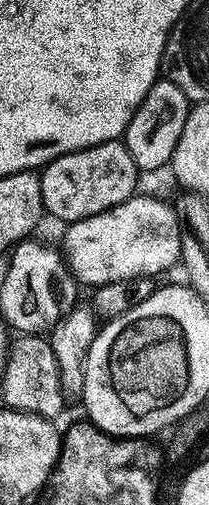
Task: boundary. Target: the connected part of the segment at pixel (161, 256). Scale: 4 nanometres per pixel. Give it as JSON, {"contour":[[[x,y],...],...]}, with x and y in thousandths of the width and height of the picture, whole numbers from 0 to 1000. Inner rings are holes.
{"contour":[[[656,382],[517,418],[321,444],[311,457],[325,459],[306,465],[297,497],[316,507],[321,527],[388,562],[426,560],[426,570],[440,572],[483,568],[498,560],[651,552],[670,545],[766,549],[780,537],[813,535],[861,513],[866,428],[842,424],[842,412],[818,400],[780,402],[727,386]]]}

